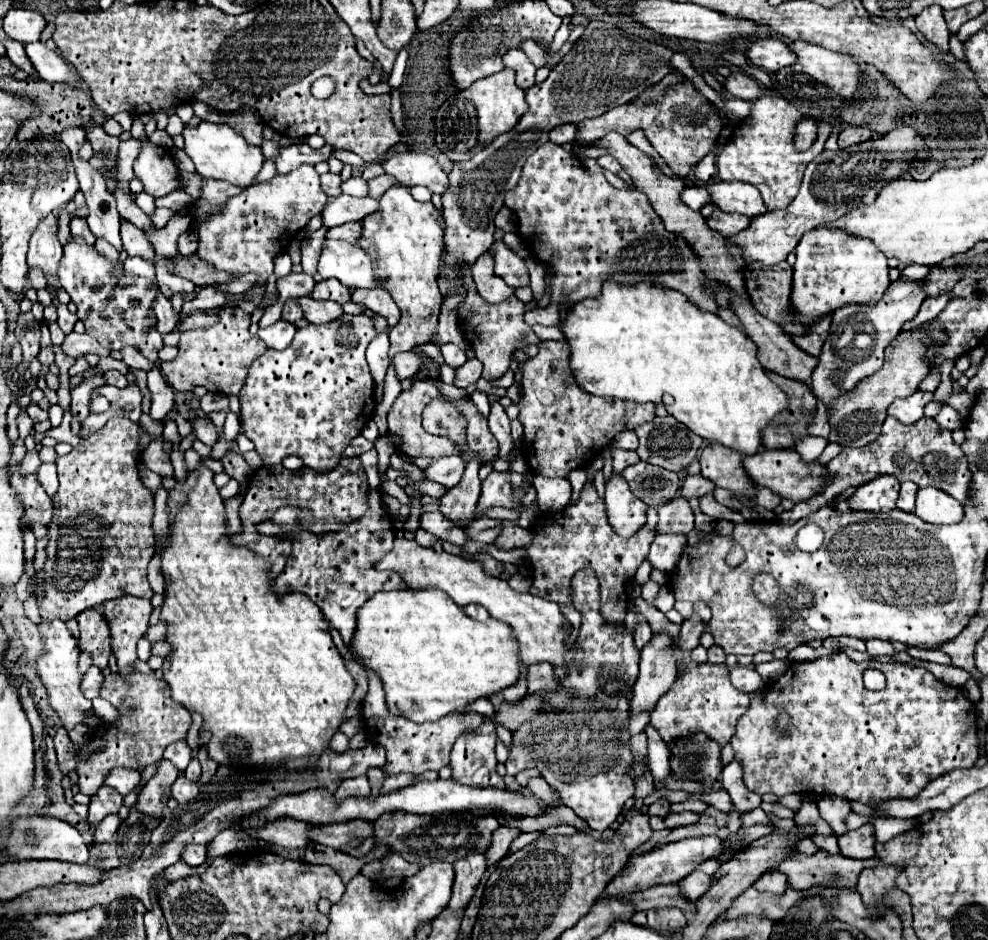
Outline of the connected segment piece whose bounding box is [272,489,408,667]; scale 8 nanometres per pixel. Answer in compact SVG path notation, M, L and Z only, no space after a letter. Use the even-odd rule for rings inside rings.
M378 489L368 491L366 503L368 511L360 519L354 519L354 523L340 523L338 531L328 531L320 535L308 531L308 527L304 527L298 521L298 513L304 511L300 507L280 507L272 517L272 523L284 529L280 539L290 541L292 545L284 571L272 583L272 593L280 597L288 593L304 593L308 599L312 599L320 607L328 623L340 631L346 649L352 653L354 661L360 663L362 667L364 663L360 655L354 653L352 647L358 609L378 591L408 589L408 585L398 573L376 569L376 563L392 549L394 529L392 529L392 517L388 513L388 507L384 507Z

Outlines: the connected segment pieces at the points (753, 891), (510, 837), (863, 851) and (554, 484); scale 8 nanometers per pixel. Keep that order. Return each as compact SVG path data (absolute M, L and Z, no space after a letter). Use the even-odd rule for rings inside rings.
M754 885L744 891L744 895L732 899L730 909L724 913L728 919L740 917L740 915L768 915L772 921L780 921L788 909L806 897L806 891L794 891L786 889L784 895L776 897L772 893L760 893Z
M500 825L496 831L494 831L494 839L492 839L492 845L490 849L486 851L486 859L488 859L488 865L500 861L502 857L506 857L510 853L510 845L512 841L520 835L522 831L516 831L512 827L506 827L506 825Z
M862 825L856 831L838 835L840 853L850 859L870 859L874 855L874 827Z
M528 473L528 481L534 485L536 493L538 493L538 507L540 511L562 511L568 503L570 503L570 497L572 497L572 485L568 479L560 479L560 477L554 477L554 479L548 479L548 477L542 477L542 475L536 475L536 473Z

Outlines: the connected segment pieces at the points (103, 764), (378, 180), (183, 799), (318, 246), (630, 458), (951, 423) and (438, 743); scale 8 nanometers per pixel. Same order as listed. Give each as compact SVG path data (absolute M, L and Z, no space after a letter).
M134 671L130 675L130 681L122 679L118 673L110 673L102 683L100 697L110 701L120 715L116 721L106 723L106 729L98 735L98 741L102 743L98 749L88 751L88 743L76 745L74 757L78 787L80 793L88 797L92 797L104 785L104 779L116 767L142 771L146 765L154 765L162 757L166 745L178 739L186 739L192 725L192 715L180 703L170 699L168 683L164 679L158 679L154 673Z
M382 175L382 177L374 177L368 181L368 197L378 199L380 195L384 195L384 191L392 185L396 185L398 181L392 175Z
M180 775L180 777L174 781L174 785L172 785L172 797L174 797L180 805L192 803L192 801L198 797L198 793L200 793L198 783L188 781L188 779L182 777L182 775Z
M320 227L318 231L310 233L310 237L302 243L302 269L308 275L316 275L316 265L320 259L320 251L324 247L324 233L328 229Z
M612 449L612 457L614 457L614 471L624 471L628 465L634 465L640 461L636 451L628 451L628 449Z
M944 405L942 411L934 417L936 423L948 431L954 431L954 429L960 429L964 423L962 423L962 417L958 411L954 411L950 405Z
M364 667L364 671L368 673L370 689L368 689L368 695L366 695L364 705L362 705L362 715L366 719L368 739L372 743L386 747L386 751L388 751L388 761L384 765L386 773L416 773L416 775L420 775L428 769L440 771L450 761L448 757L450 757L450 749L452 749L454 741L462 733L476 731L480 727L480 723L484 723L484 719L486 719L484 715L474 713L474 711L452 713L452 715L442 717L438 723L412 723L410 719L390 715L386 699L384 699L384 689L382 689L380 677L376 675L376 671L370 671L368 667Z

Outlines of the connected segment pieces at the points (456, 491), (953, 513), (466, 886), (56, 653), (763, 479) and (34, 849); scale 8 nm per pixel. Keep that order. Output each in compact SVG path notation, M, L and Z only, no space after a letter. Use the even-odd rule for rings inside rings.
M464 451L464 453L468 455L468 461L466 461L462 481L456 487L448 489L448 493L440 499L440 511L452 521L460 521L462 525L468 525L472 521L472 511L480 497L478 469L482 461L472 451Z
M922 487L916 495L916 515L926 523L946 525L958 523L964 517L964 507L936 487Z
M472 853L466 859L460 859L454 863L456 869L456 879L454 879L454 889L452 889L452 899L446 907L446 911L464 911L476 891L476 885L480 877L486 871L486 859L480 853Z
M42 619L36 627L40 629L40 635L42 635L42 641L44 641L44 653L40 653L38 659L36 659L38 677L42 679L42 683L48 691L50 707L58 713L62 725L66 729L72 729L74 725L78 725L82 721L84 711L92 711L92 703L80 693L82 673L78 671L80 651L76 647L76 639L72 637L72 633L68 631L64 621L46 621L46 619Z
M780 449L780 451L760 451L754 457L744 457L742 465L746 469L746 475L750 477L750 481L756 487L768 487L770 491L774 491L776 495L780 495L782 499L790 499L794 503L804 501L808 497L812 497L816 491L820 491L822 483L824 483L824 475L826 475L826 467L820 463L802 463L800 455L796 455L796 451L790 449Z
M50 817L14 819L12 835L6 841L6 847L10 855L16 855L18 859L56 859L56 861L68 861L78 865L88 861L88 845L82 841L80 833L72 825Z

